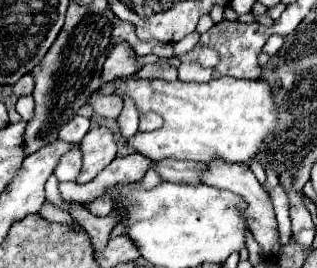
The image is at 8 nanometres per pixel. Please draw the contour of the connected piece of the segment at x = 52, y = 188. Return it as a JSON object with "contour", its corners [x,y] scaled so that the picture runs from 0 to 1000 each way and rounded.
{"contour":[[[170,649],[151,668],[142,690],[142,728],[151,750],[218,795],[218,776],[183,709],[183,668]]]}

